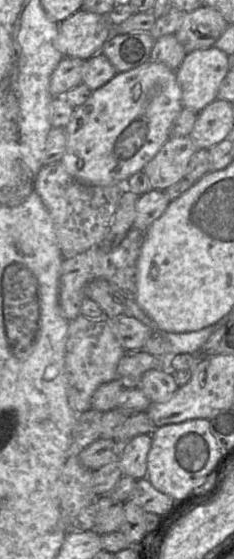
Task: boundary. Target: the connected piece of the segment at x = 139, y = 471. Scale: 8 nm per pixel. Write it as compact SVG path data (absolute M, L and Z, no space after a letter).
M140 434L120 446L117 461L123 475L135 480L146 478L147 456L151 442L151 434Z

